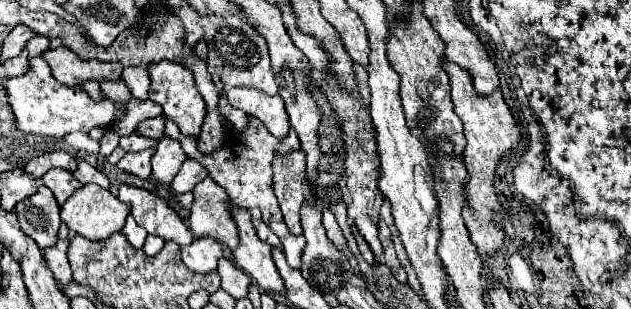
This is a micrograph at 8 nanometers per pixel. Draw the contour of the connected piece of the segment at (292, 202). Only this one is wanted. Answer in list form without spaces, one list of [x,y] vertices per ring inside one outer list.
[[[296,151],[288,157],[274,159],[274,193],[284,213],[284,223],[290,233],[300,235],[300,205],[304,203],[304,181],[306,181],[306,157]]]

